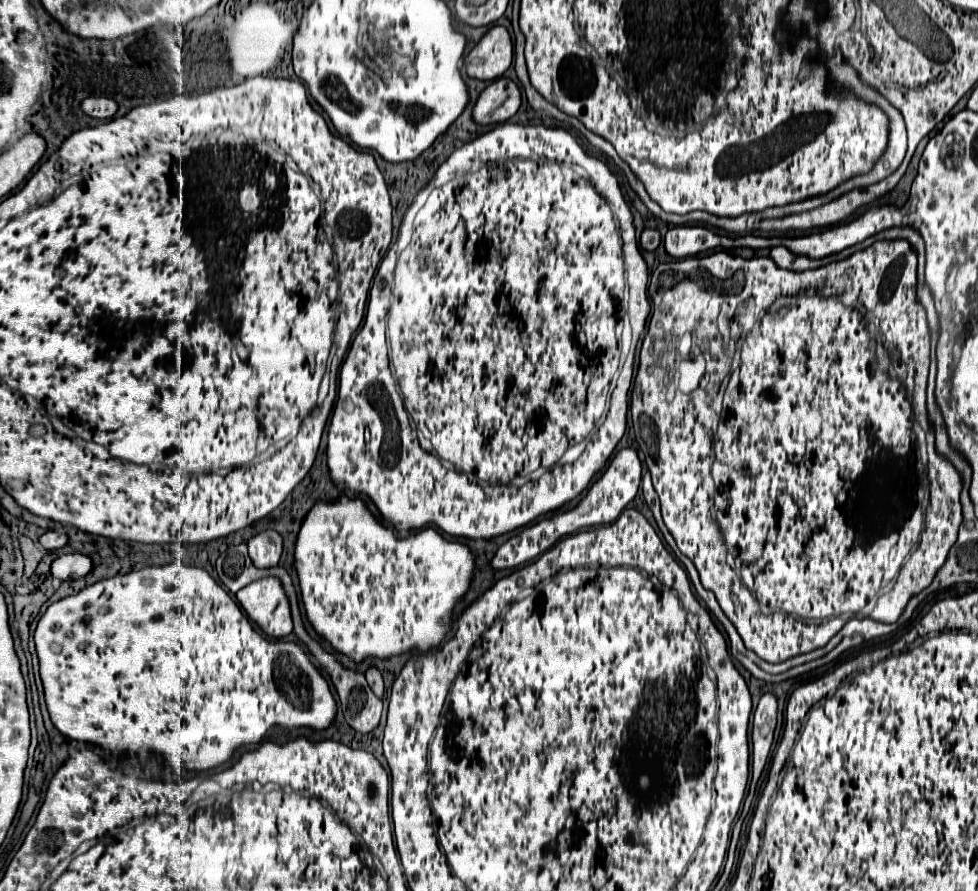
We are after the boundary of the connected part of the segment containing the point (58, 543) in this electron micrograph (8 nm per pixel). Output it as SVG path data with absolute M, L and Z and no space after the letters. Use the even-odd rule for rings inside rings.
M46 531L40 539L38 539L38 545L46 551L56 551L60 547L64 547L68 541L66 533L60 533L60 531Z

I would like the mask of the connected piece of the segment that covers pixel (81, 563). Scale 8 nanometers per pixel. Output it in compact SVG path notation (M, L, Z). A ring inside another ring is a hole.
M60 555L54 563L52 563L52 577L60 579L60 581L70 581L70 579L80 579L84 575L88 575L88 571L92 569L92 561L86 555Z

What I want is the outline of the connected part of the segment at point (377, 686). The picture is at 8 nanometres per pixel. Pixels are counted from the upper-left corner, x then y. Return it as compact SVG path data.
M370 667L370 669L366 671L366 681L368 681L370 689L374 691L374 695L376 695L378 699L382 699L382 697L384 697L384 683L382 683L380 671L374 669L374 667Z

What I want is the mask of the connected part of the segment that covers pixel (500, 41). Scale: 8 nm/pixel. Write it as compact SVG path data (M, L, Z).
M494 25L464 57L464 69L470 79L494 81L504 75L512 63L512 39L508 31Z

